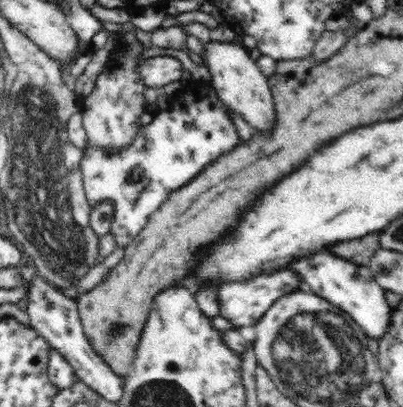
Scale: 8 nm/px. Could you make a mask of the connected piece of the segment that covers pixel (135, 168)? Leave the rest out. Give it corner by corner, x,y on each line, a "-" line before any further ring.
204,82
196,84
196,102
174,102
169,109
162,110
159,114
156,114
149,124
142,126
136,136
134,136
134,142
130,146
124,146
120,150
114,150
114,152
105,152
103,148
85,148
84,158
81,160
80,169
82,172
82,180
84,191
86,191
86,199
90,203
90,207
94,208
99,202
110,202
113,206
114,214
112,214
112,222
110,222
109,232
114,235
114,241
116,241
116,247
126,248
130,246
135,236
146,226
149,216
156,212
162,206
162,203
170,196
170,193
185,184
188,184
197,174
200,174
204,167
215,161
221,154
231,151
240,142
238,133
236,132
236,126
229,116
227,106
219,99
217,92
208,88
208,85

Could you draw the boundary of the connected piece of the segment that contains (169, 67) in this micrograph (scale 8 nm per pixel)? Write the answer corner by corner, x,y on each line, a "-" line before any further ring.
160,55
143,59
138,64
138,73
144,79
146,88
162,88
169,82
179,80
184,74
184,67
178,58

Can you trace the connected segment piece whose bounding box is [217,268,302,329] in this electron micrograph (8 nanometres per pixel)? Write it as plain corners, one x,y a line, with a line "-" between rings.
288,268
273,273
262,273
254,275
249,279
240,279
239,281
226,281
217,287
217,301
220,304
220,315
228,319
235,328
256,326
260,318
268,308
276,302
283,294
298,290
301,284
301,278

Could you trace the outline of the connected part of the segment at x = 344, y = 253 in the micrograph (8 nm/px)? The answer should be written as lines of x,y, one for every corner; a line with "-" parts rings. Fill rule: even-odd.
370,233
360,238
337,242
329,246
328,252
368,267
372,255
381,247
379,236
380,233

